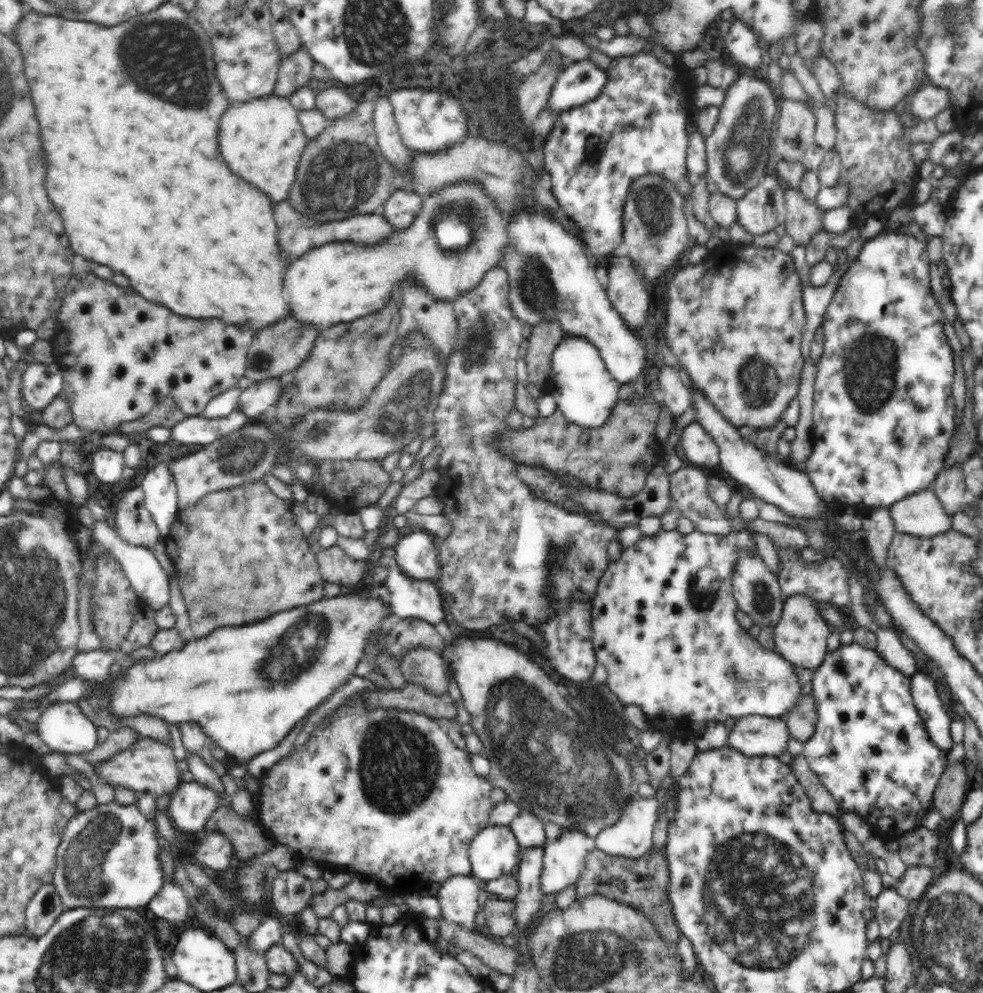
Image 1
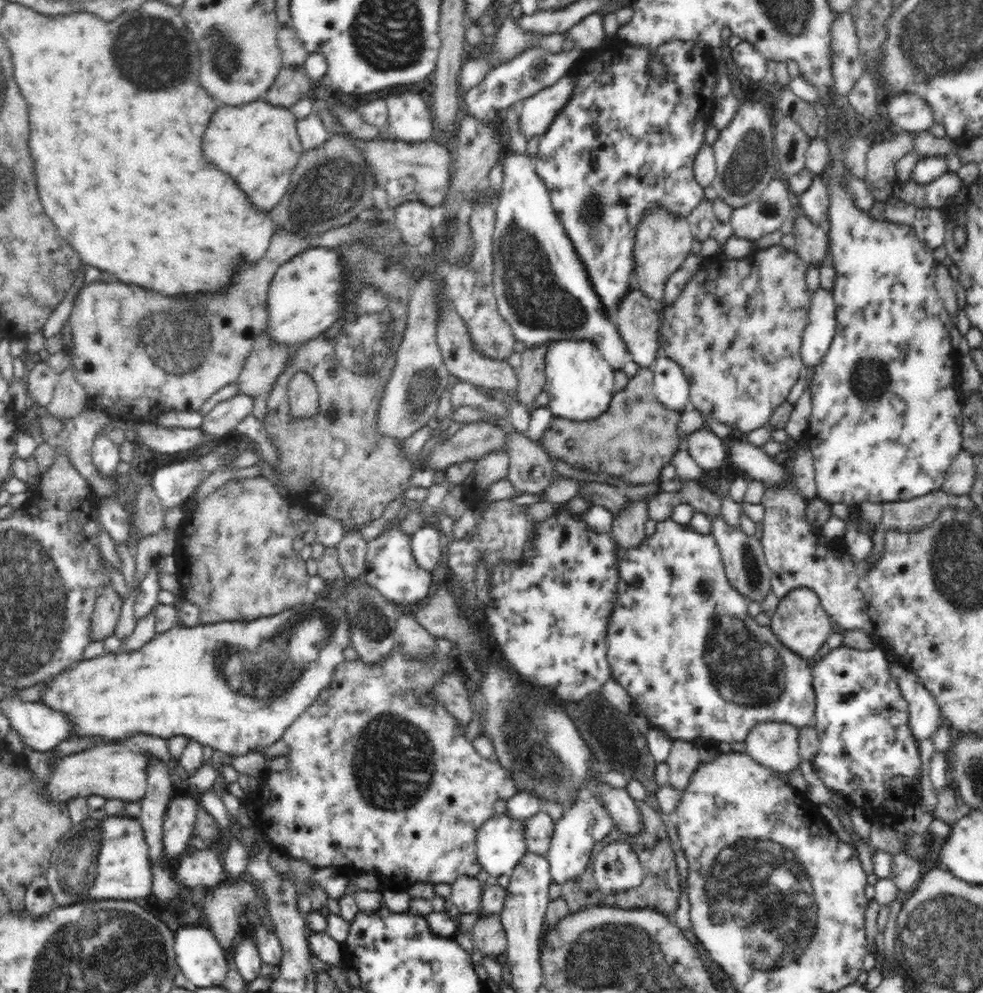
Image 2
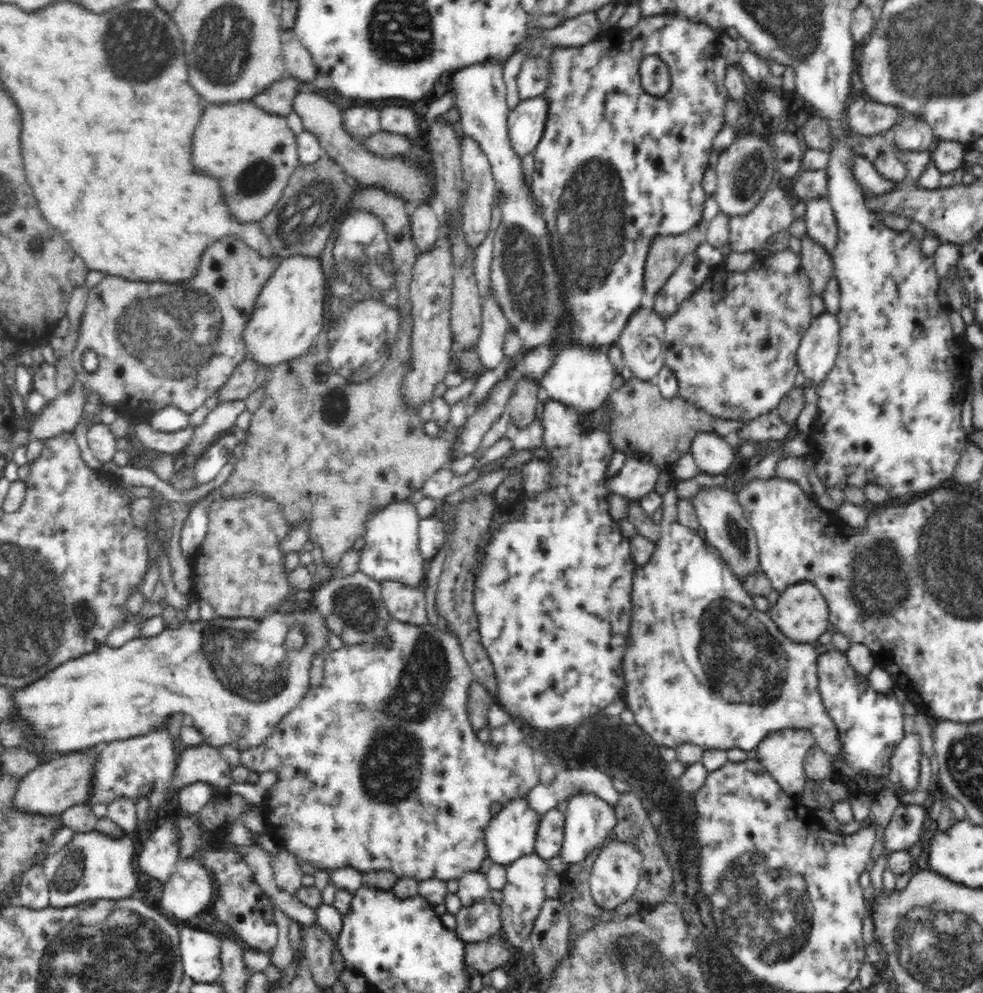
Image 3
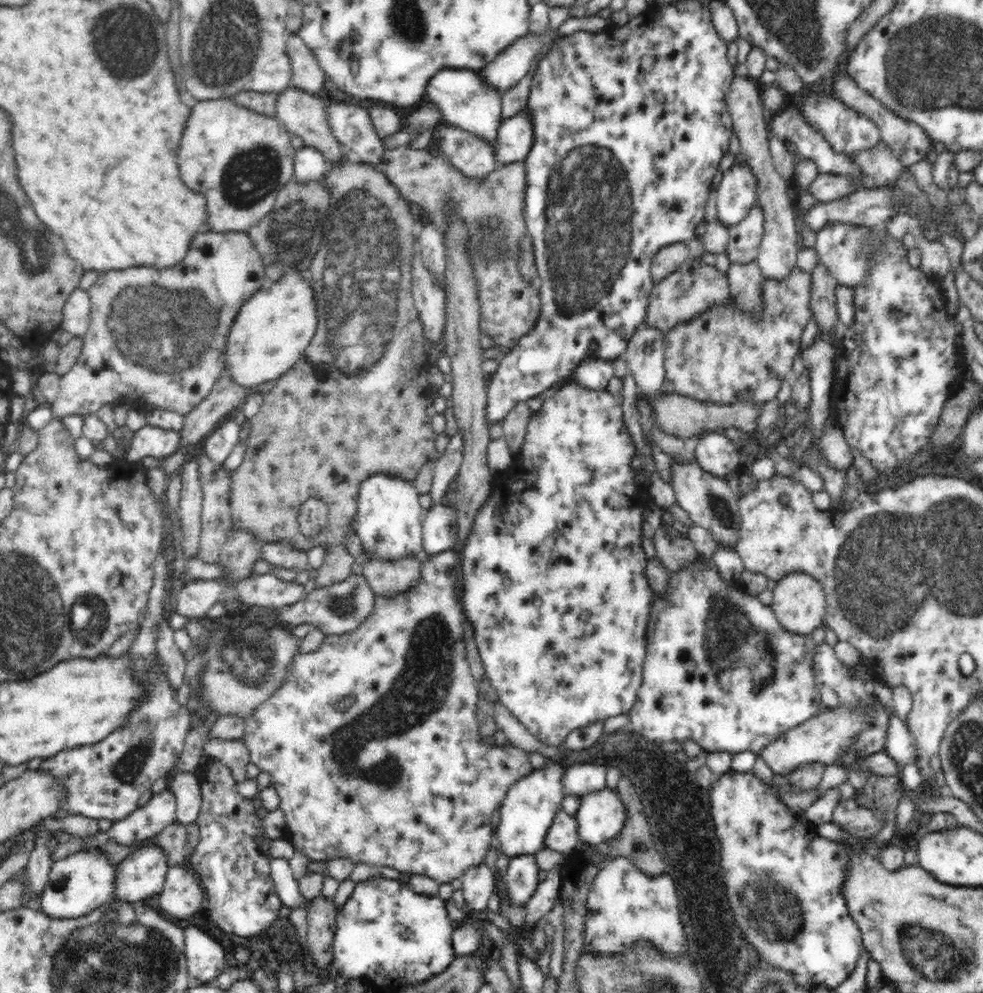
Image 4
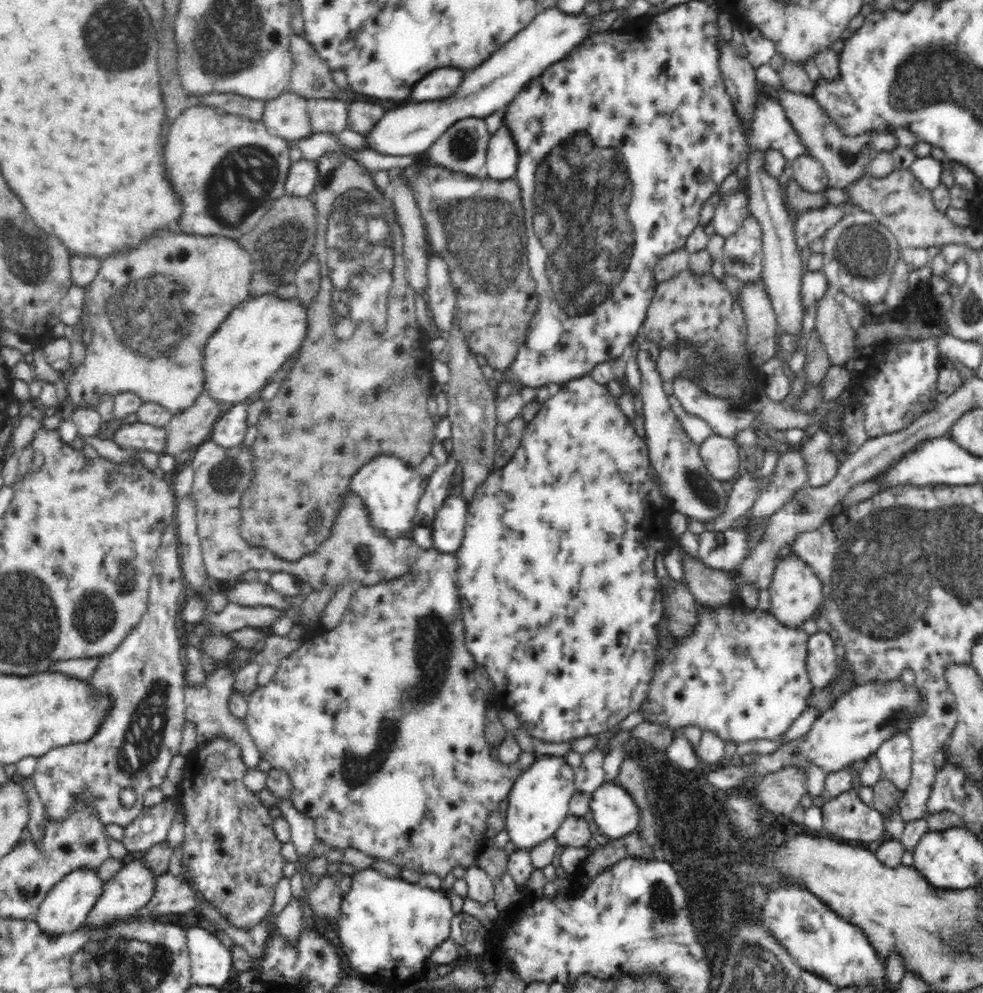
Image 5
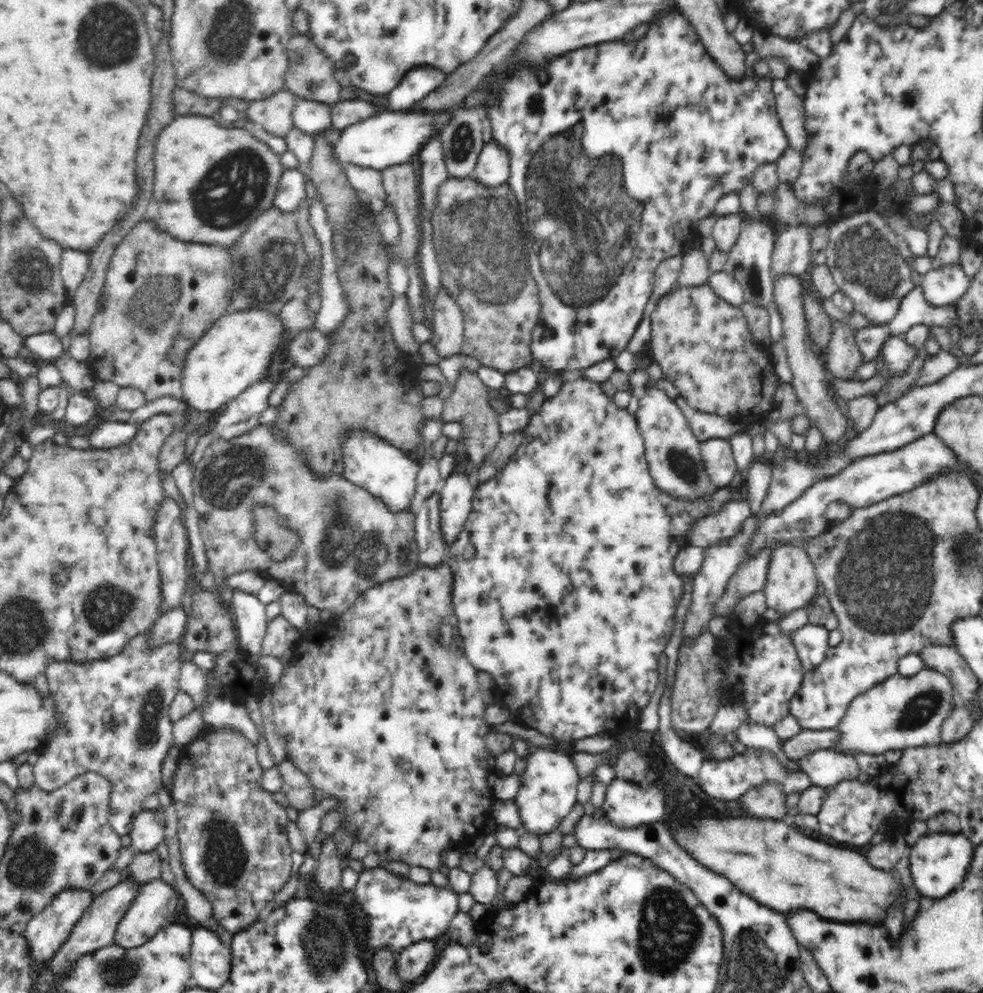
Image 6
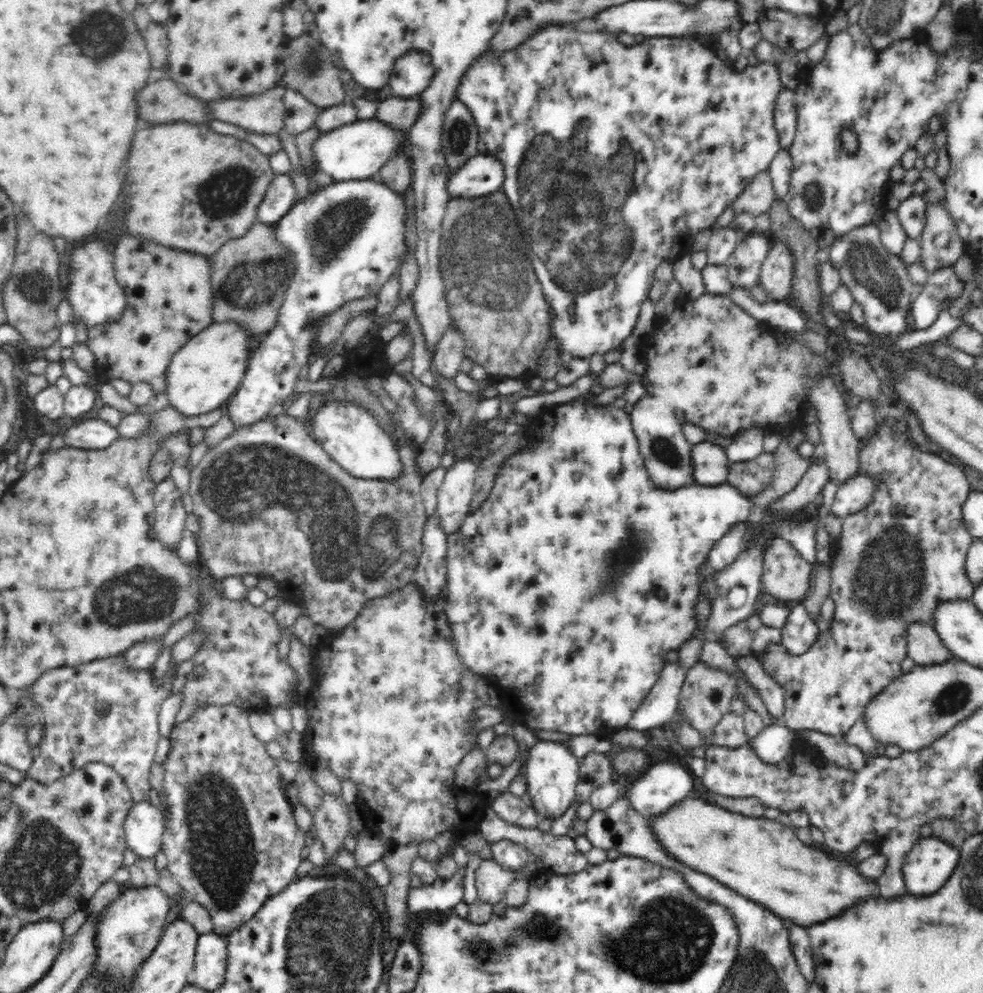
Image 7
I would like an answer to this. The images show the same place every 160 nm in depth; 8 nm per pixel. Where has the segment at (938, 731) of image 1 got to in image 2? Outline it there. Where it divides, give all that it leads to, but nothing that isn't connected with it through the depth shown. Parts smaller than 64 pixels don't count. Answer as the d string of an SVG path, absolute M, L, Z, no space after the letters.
M902 664L891 665L891 675L896 679L903 697L909 706L909 727L913 737L918 740L931 739L938 728L944 725L942 713L934 695L918 682L917 676Z

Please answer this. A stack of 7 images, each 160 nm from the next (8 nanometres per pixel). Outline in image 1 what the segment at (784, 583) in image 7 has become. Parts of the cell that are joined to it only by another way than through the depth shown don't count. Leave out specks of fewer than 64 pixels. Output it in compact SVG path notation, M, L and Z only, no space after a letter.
M806 595L788 597L783 604L783 611L778 624L773 628L774 642L778 653L792 666L815 671L824 660L828 648L826 640L830 636L830 628L818 612L818 605Z

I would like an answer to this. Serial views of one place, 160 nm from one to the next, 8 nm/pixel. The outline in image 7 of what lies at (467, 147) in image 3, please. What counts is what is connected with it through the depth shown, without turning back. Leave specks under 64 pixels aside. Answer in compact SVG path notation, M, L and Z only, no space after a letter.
M454 102L445 112L442 150L451 172L457 171L469 158L479 153L477 124L462 102Z

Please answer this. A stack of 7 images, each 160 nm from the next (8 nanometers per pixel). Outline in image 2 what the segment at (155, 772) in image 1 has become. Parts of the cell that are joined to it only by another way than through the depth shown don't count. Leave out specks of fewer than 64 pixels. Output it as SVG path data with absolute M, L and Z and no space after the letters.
M124 742L98 745L73 755L63 756L54 774L50 776L48 786L44 786L44 792L48 798L60 803L78 796L87 798L92 794L100 795L104 799L138 801L138 798L145 796L147 790L147 765L151 760L154 760L154 755L150 755L148 751L134 753L124 745Z

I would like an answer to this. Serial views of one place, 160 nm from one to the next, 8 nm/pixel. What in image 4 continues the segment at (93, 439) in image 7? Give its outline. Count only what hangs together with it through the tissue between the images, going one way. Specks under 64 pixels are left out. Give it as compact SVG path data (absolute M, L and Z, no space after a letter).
M144 426L134 434L129 451L125 452L125 455L127 462L139 462L146 456L164 458L178 452L180 446L180 432Z

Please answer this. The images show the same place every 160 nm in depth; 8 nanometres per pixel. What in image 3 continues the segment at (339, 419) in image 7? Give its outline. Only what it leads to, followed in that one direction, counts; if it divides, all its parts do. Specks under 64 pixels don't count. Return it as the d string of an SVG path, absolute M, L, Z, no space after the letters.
M408 502L390 504L368 520L364 546L361 548L360 571L382 584L384 581L404 581L408 585L425 582L423 556L418 548L420 518Z

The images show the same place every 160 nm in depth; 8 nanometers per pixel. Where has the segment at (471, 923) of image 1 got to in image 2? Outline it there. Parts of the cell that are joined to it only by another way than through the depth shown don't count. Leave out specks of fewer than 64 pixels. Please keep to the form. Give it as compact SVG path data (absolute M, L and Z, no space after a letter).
M460 877L451 882L452 904L459 914L471 914L480 911L484 886L476 877Z

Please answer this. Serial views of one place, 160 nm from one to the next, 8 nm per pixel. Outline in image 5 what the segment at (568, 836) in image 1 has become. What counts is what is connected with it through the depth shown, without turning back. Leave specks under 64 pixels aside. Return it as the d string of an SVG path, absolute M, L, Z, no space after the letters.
M605 782L592 794L589 812L598 832L608 839L619 840L638 829L636 804L628 792L614 782Z

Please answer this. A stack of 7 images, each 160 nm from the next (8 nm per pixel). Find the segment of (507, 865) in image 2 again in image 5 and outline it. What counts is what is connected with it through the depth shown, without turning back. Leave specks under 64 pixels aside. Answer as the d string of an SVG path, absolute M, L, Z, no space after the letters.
M539 755L534 764L514 782L506 800L505 830L517 850L530 850L555 836L562 820L569 815L569 802L574 792L574 770L564 757Z

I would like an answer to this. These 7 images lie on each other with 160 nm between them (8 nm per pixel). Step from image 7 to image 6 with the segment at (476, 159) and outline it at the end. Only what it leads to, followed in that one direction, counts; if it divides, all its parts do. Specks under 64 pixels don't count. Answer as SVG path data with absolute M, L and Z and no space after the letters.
M494 139L481 150L472 177L486 187L500 187L510 174L510 157Z

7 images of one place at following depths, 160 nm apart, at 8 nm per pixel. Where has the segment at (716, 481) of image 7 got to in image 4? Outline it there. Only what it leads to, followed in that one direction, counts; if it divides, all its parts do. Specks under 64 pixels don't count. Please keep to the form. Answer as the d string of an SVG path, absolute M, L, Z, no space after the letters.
M706 433L699 437L695 459L707 473L723 478L735 472L743 454L736 451L734 444L723 433Z

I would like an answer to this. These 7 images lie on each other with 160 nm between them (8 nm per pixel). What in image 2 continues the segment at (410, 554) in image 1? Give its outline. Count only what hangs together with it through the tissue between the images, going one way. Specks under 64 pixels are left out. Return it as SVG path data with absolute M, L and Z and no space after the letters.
M429 524L422 526L410 538L410 551L412 551L412 556L419 568L428 572L433 571L437 567L440 554L442 554L440 551L440 531L430 527Z

